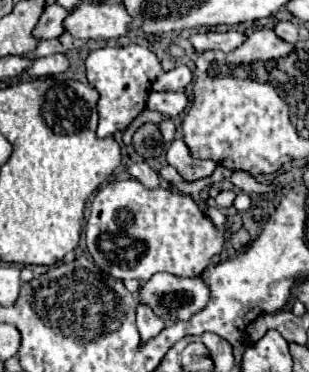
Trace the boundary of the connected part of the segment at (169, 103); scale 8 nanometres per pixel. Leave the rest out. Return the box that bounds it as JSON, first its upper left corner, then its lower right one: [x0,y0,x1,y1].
[147,91,187,117]

